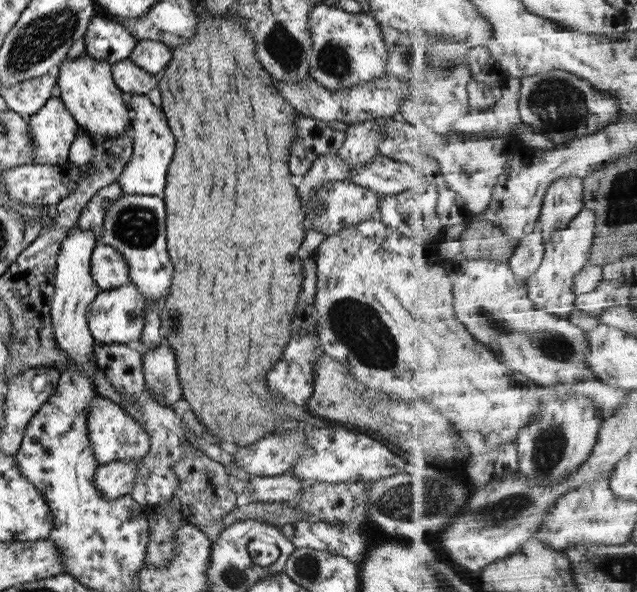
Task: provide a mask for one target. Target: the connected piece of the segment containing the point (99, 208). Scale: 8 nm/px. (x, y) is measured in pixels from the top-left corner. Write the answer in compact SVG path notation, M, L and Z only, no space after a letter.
M116 182L96 190L76 216L76 228L90 230L93 234L99 236L106 210L111 206L111 203L122 195L121 189Z

